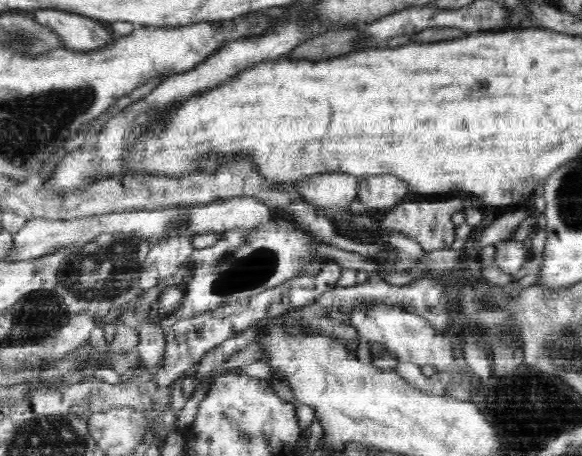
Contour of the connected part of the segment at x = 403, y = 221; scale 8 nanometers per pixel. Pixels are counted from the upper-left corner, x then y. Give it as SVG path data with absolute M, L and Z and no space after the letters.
M440 200L440 202L401 202L396 204L396 208L390 208L390 212L382 218L381 230L385 233L399 233L404 237L415 241L424 253L434 250L451 249L452 244L457 240L454 230L456 226L452 224L452 214L463 210L462 200Z

